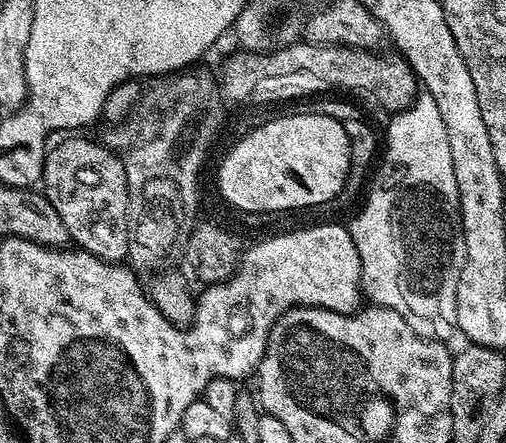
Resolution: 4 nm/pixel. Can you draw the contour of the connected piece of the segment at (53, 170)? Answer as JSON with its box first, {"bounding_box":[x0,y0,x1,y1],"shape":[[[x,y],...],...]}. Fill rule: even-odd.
{"bounding_box":[42,137,128,264],"shape":[[[64,137],[60,144],[49,146],[44,156],[44,174],[42,176],[42,194],[50,201],[50,205],[54,205],[54,209],[58,209],[58,217],[62,217],[62,225],[66,225],[69,240],[79,250],[89,251],[94,257],[98,257],[107,263],[123,264],[128,258],[127,251],[127,181],[126,169],[124,168],[125,160],[121,158],[115,150],[111,150],[104,145],[103,142],[91,143],[88,139],[72,139],[76,137]]]}

